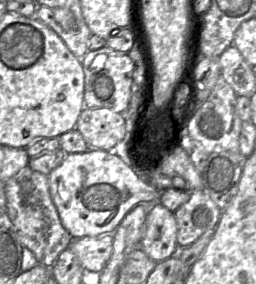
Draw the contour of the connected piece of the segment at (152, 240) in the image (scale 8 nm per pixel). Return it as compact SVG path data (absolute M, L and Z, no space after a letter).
M160 202L149 207L141 249L156 263L172 257L179 251L174 212Z

